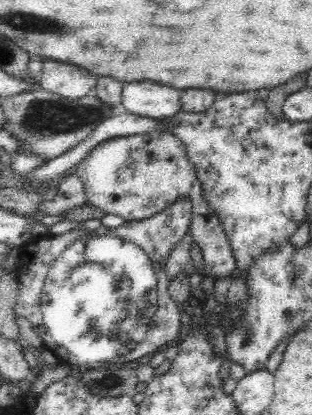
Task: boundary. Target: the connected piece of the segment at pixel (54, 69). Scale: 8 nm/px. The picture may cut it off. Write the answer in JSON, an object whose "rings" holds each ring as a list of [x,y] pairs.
{"rings":[[[44,60],[42,73],[38,76],[39,88],[47,92],[59,94],[64,98],[77,99],[93,93],[97,78],[84,70],[56,60]]]}

